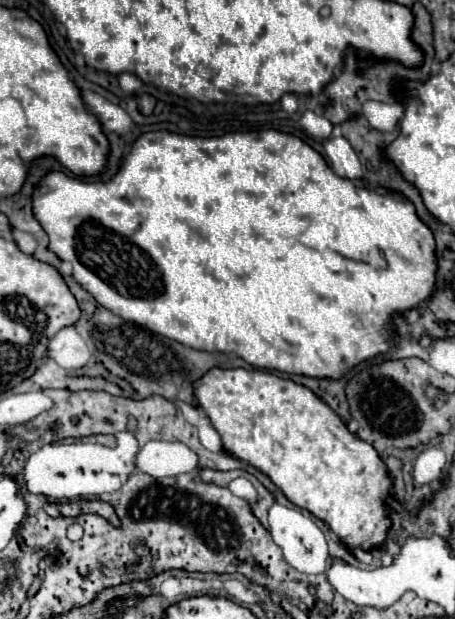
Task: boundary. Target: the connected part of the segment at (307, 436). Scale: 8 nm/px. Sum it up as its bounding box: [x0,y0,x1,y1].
[195,367,391,551]

